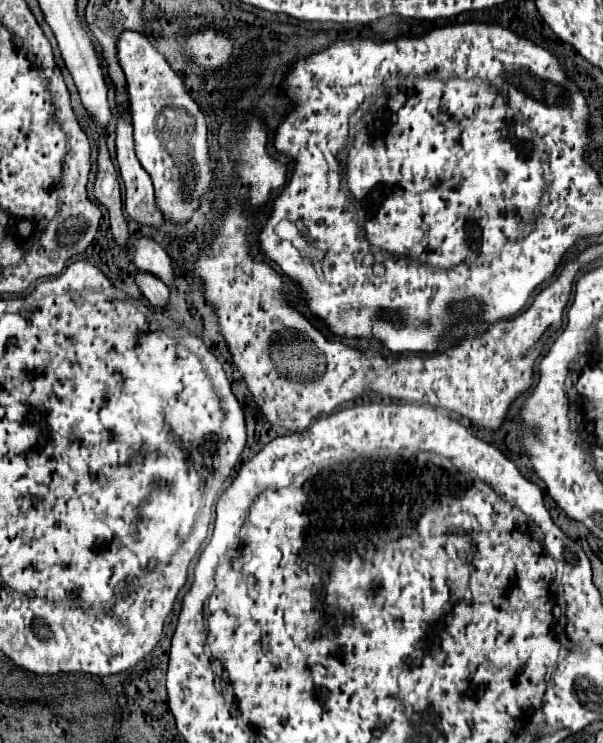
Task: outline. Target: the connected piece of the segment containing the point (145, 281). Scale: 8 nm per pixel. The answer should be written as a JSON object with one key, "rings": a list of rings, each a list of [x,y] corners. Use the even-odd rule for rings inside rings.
{"rings":[[[137,271],[135,273],[135,283],[139,285],[141,293],[147,297],[147,301],[153,307],[165,307],[167,299],[169,299],[169,287],[155,275],[145,273],[145,271]]]}

